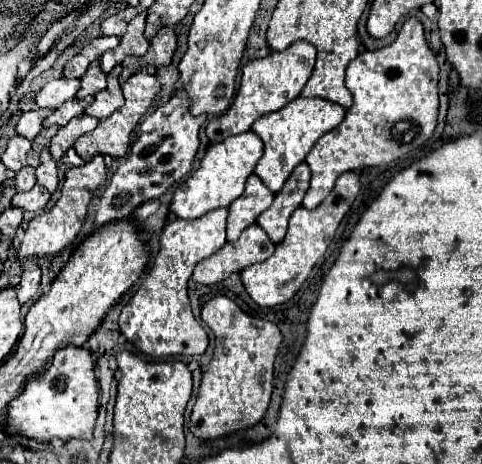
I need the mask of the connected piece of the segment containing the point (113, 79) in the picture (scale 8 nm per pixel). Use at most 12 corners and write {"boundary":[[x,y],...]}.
{"boundary":[[120,67],[108,75],[108,87],[96,93],[86,113],[110,117],[124,105]]}

